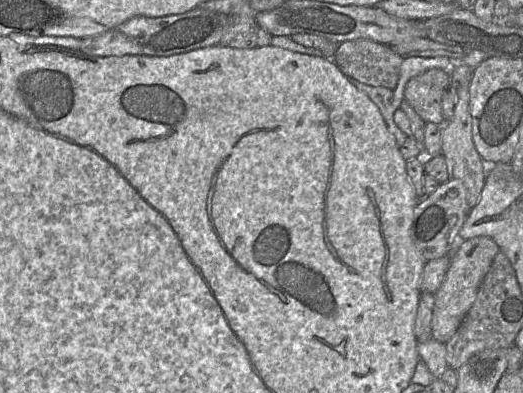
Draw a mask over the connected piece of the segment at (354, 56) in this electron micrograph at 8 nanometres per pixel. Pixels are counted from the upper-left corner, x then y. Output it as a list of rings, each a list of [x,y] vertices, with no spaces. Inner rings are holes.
[[[369,39],[342,42],[333,57],[347,78],[390,89],[397,86],[403,60],[390,46]]]

